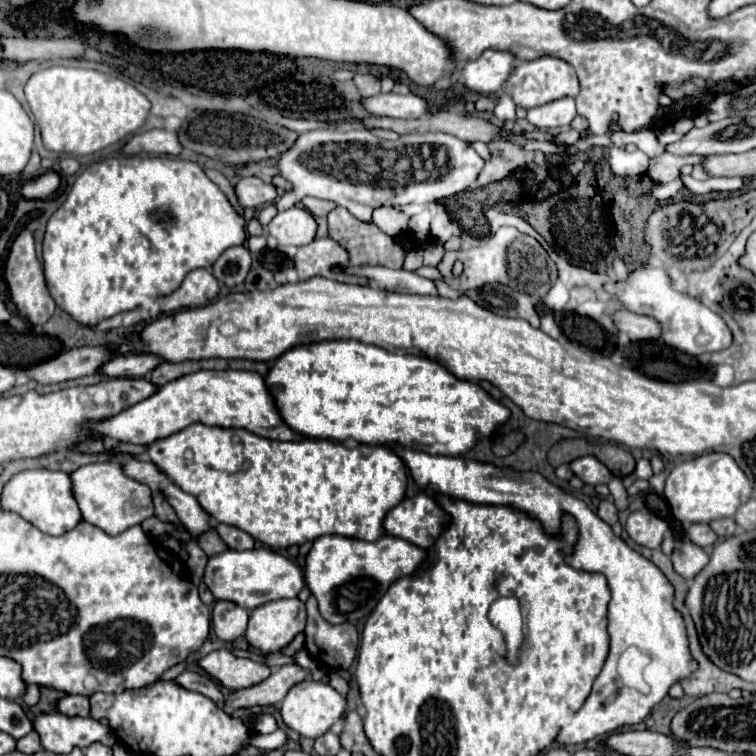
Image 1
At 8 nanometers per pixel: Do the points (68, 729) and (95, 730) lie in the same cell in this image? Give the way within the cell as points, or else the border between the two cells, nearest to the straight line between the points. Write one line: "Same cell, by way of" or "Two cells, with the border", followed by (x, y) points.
Same cell, by way of (80, 728)

